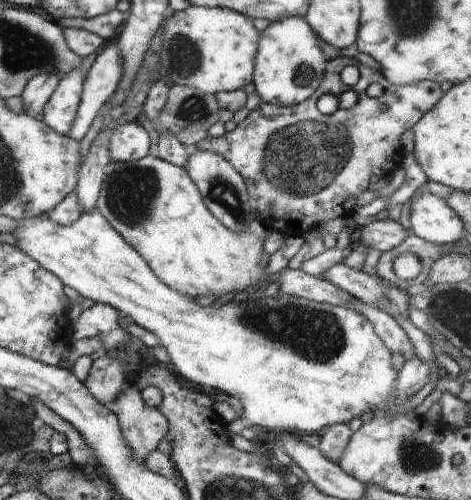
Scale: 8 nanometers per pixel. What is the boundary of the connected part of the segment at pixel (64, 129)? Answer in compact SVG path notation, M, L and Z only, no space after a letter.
M107 40L105 43L97 47L95 54L88 55L77 69L73 69L71 73L67 73L62 77L55 88L55 91L49 97L47 105L45 105L42 114L43 121L52 127L55 133L66 135L75 121L77 108L79 107L80 97L83 89L84 79L86 78L88 69L91 67L97 55L99 55L107 43L114 41Z

